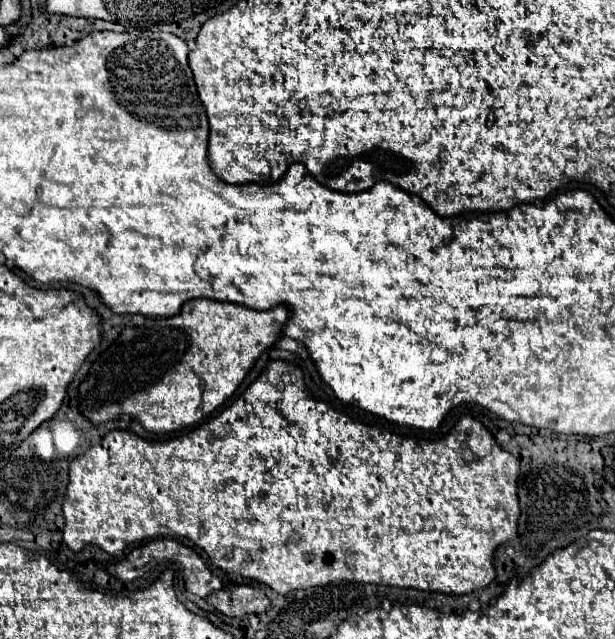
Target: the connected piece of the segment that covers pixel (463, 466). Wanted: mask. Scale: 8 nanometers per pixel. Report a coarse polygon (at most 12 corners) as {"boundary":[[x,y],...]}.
{"boundary":[[273,361],[219,415],[113,429],[63,541],[199,543],[285,595],[469,593],[519,463],[417,443]]}

